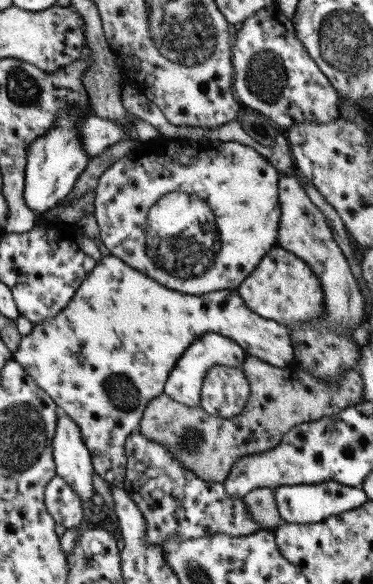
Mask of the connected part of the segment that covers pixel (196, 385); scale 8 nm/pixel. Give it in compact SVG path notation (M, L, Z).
M205 332L193 339L189 346L183 350L183 353L177 358L175 365L171 368L167 379L165 380L162 393L167 394L169 398L187 406L199 406L199 396L201 382L205 372L215 365L235 366L241 368L243 358L246 356L235 341L223 337L215 332Z

